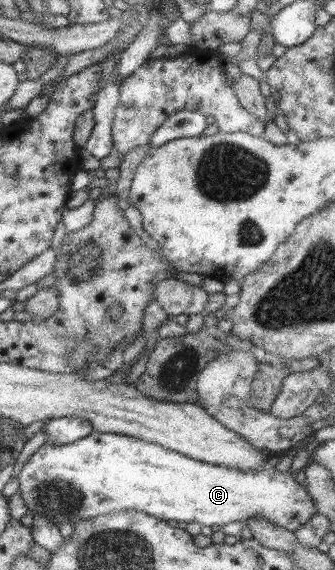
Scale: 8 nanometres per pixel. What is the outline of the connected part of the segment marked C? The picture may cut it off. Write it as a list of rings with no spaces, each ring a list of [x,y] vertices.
[[[91,431],[85,437],[65,445],[44,442],[24,464],[17,478],[19,495],[29,513],[45,516],[45,520],[49,519],[55,527],[65,522],[73,525],[79,517],[91,518],[121,510],[137,510],[163,521],[173,519],[176,522],[200,523],[205,527],[221,527],[233,521],[244,525],[245,519],[259,517],[293,532],[315,514],[313,500],[305,486],[298,485],[289,471],[280,473],[269,466],[254,471],[238,471],[208,465],[160,445],[117,433]]]

